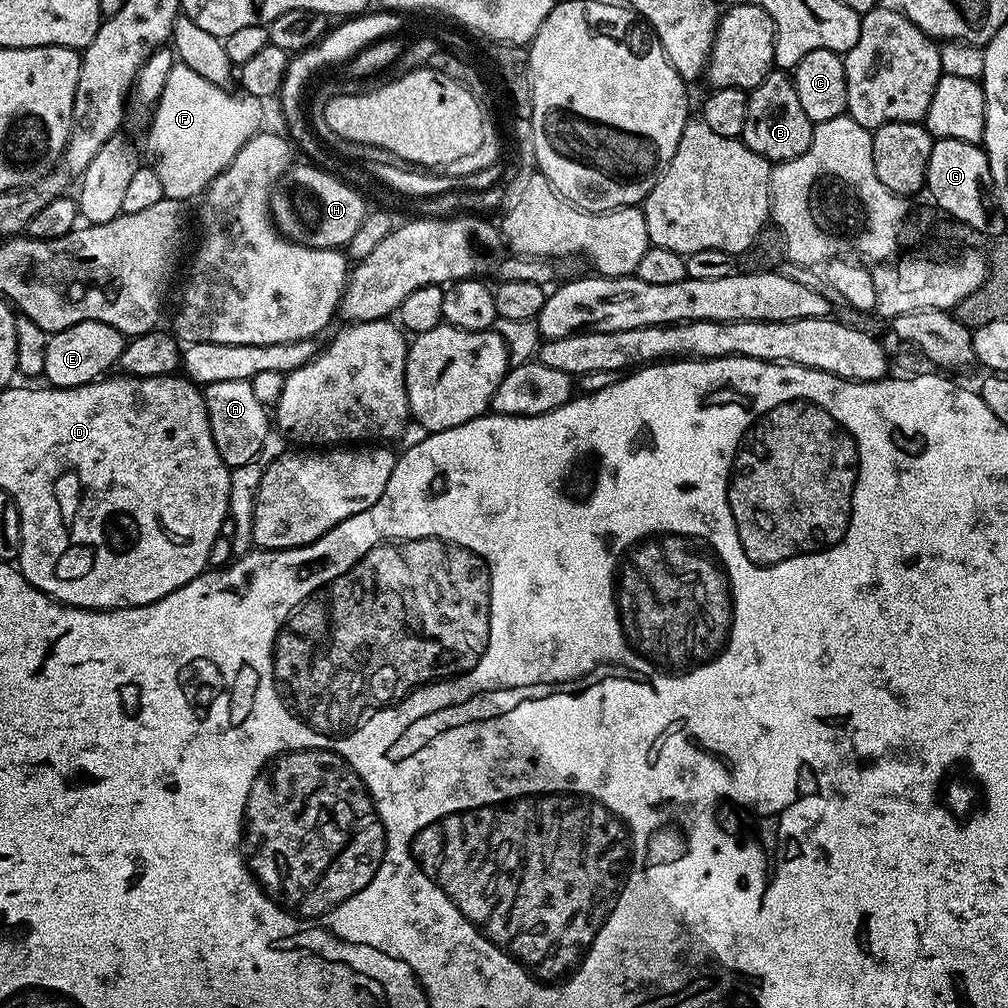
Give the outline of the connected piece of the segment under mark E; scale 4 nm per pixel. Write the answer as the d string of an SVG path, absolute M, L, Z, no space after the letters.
M83 320L49 335L43 379L54 388L77 388L90 384L119 365L125 347L126 337L114 326L97 320Z

